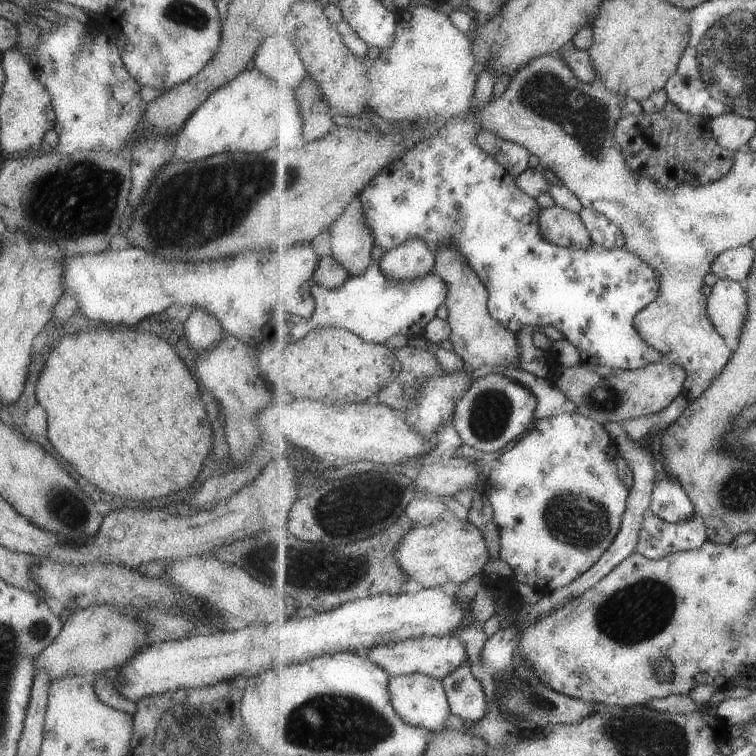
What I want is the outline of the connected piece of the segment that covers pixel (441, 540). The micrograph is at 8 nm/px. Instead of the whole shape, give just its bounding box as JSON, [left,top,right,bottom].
[396,514,494,589]

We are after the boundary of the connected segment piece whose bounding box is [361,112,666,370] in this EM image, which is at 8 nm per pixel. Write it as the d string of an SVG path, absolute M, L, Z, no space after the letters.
M470 114L468 118L450 120L446 124L441 124L441 129L438 134L424 139L420 144L414 147L414 150L410 150L402 160L399 160L391 169L386 173L381 174L369 184L364 193L361 194L362 201L366 208L366 218L368 218L368 224L370 228L374 230L374 238L376 238L376 246L380 246L384 253L394 250L396 246L408 242L410 238L424 238L428 240L428 244L435 250L440 250L444 244L448 246L454 246L456 250L460 250L468 260L470 264L476 268L476 272L480 274L480 278L484 281L484 284L490 291L489 306L492 310L492 316L498 321L503 322L504 326L508 327L508 330L518 335L518 332L522 332L526 326L554 326L562 332L564 337L570 342L574 342L578 348L580 348L580 354L584 362L588 364L598 364L598 366L610 367L611 369L622 370L636 370L644 368L648 364L659 363L666 360L665 354L662 354L660 350L654 348L651 344L646 342L643 334L640 334L640 330L636 326L636 317L639 312L642 312L646 307L649 307L653 302L656 302L660 298L660 292L662 292L662 278L658 274L658 270L648 264L640 254L634 254L630 252L626 246L622 248L614 248L612 250L598 245L594 242L592 248L584 250L584 248L572 248L562 247L554 242L550 242L544 238L542 234L542 226L540 226L540 214L542 214L543 207L539 203L539 200L526 194L526 192L520 190L516 184L517 178L512 176L495 156L488 151L485 151L478 142L476 142L476 136L484 130L480 126L480 122L476 120L478 114Z

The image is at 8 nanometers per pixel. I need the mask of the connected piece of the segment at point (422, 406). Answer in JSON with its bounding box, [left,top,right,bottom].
[406,364,475,442]

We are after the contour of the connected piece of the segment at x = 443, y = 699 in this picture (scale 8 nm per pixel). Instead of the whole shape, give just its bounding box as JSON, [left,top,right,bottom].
[391,673,453,733]

